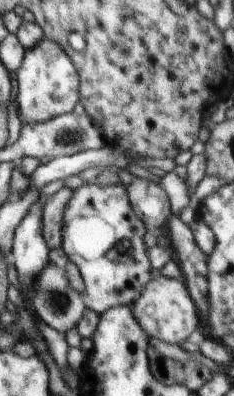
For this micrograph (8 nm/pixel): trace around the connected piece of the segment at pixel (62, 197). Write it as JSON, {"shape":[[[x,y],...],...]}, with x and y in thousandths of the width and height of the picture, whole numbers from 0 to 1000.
{"shape":[[[274,470],[244,487],[209,495],[192,513],[175,588],[184,588],[184,604],[192,604],[209,634],[265,624],[269,533],[278,533],[303,492],[312,492],[312,480]]]}

